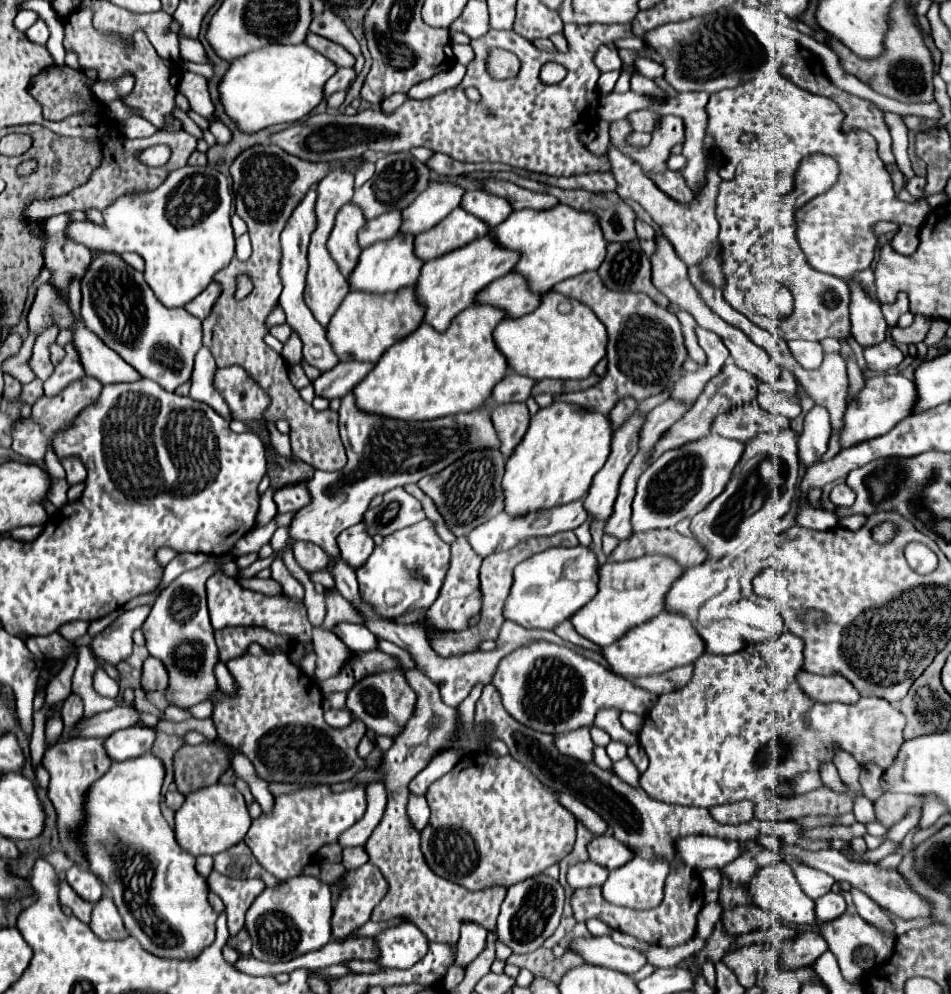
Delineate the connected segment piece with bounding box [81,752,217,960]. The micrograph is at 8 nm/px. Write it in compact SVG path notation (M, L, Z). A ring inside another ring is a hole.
M153 752L125 762L115 762L113 768L103 778L99 778L87 794L87 820L83 824L81 844L89 860L89 870L97 874L105 886L109 886L109 880L115 876L113 902L121 912L127 932L137 938L139 944L153 956L191 960L199 956L201 950L213 944L217 914L207 902L205 878L195 870L195 856L185 852L177 844L175 832L169 828L161 814L163 780L163 760ZM153 938L159 938L159 944L155 944Z

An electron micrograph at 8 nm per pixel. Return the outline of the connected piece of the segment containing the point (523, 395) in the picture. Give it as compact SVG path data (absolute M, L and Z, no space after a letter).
M507 374L493 390L491 402L493 404L507 404L507 402L525 402L531 396L531 388L535 386L535 380L521 376L521 374Z

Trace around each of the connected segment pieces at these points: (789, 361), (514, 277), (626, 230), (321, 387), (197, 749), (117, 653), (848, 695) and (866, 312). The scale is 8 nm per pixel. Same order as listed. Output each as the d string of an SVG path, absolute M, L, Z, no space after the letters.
M777 340L777 342L781 344L779 348L783 350L783 364L777 364L777 366L789 370L789 372L797 378L797 382L805 388L807 396L809 396L817 406L827 408L827 412L829 412L829 416L831 416L831 426L833 426L833 430L831 430L829 448L827 448L827 452L825 452L825 454L821 456L821 460L819 460L819 462L827 462L827 460L831 460L831 458L841 450L839 434L841 434L841 428L843 428L845 396L847 396L847 366L845 366L845 360L841 360L841 354L825 354L825 358L823 358L823 362L821 362L819 368L815 368L815 370L805 370L805 368L791 356L787 344L785 344L783 340Z
M511 272L503 278L491 282L479 294L477 302L497 306L497 308L505 310L511 318L517 318L517 316L525 316L525 314L533 312L541 302L541 294L531 292L527 280L521 274Z
M553 188L553 194L555 198L559 198L559 202L565 202L569 204L571 208L577 208L577 210L589 210L589 212L595 212L601 220L601 228L605 232L605 240L607 242L631 242L631 240L637 240L637 234L635 234L635 212L615 194L591 194L591 192L581 192L581 190L573 190L573 192L561 192L561 188Z
M351 360L351 362L339 362L333 370L323 372L315 382L315 394L323 396L323 398L341 398L345 396L345 392L351 392L371 370L375 364L369 362L359 362L359 360Z
M221 740L215 744L183 746L175 754L175 784L181 794L199 790L219 780L219 776L229 768L229 756L235 752Z
M139 606L131 612L123 612L113 624L109 624L103 632L99 632L91 648L101 664L119 664L121 660L129 658L133 652L133 632L143 626L149 614L147 606Z
M799 672L797 680L805 690L805 694L813 700L843 702L843 704L855 704L859 700L859 694L855 692L853 684L849 684L849 680L845 680L841 674L819 676L809 672Z
M847 280L851 290L851 336L859 342L859 346L869 348L885 340L887 322L881 314L881 302L875 300L869 292L865 292L855 280Z

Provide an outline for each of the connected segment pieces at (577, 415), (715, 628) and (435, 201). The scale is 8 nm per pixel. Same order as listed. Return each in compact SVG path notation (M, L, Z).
M553 402L541 408L513 456L507 460L503 488L505 512L533 512L533 508L553 508L585 498L593 476L603 468L611 452L609 416L583 410L567 402Z
M729 586L701 606L695 626L699 636L705 640L707 652L735 654L749 644L759 644L779 636L783 630L783 618L773 604L755 604L741 596L739 586Z
M429 180L425 192L421 192L409 208L403 210L401 230L411 234L421 234L423 230L439 224L451 210L461 204L465 188L449 180Z

